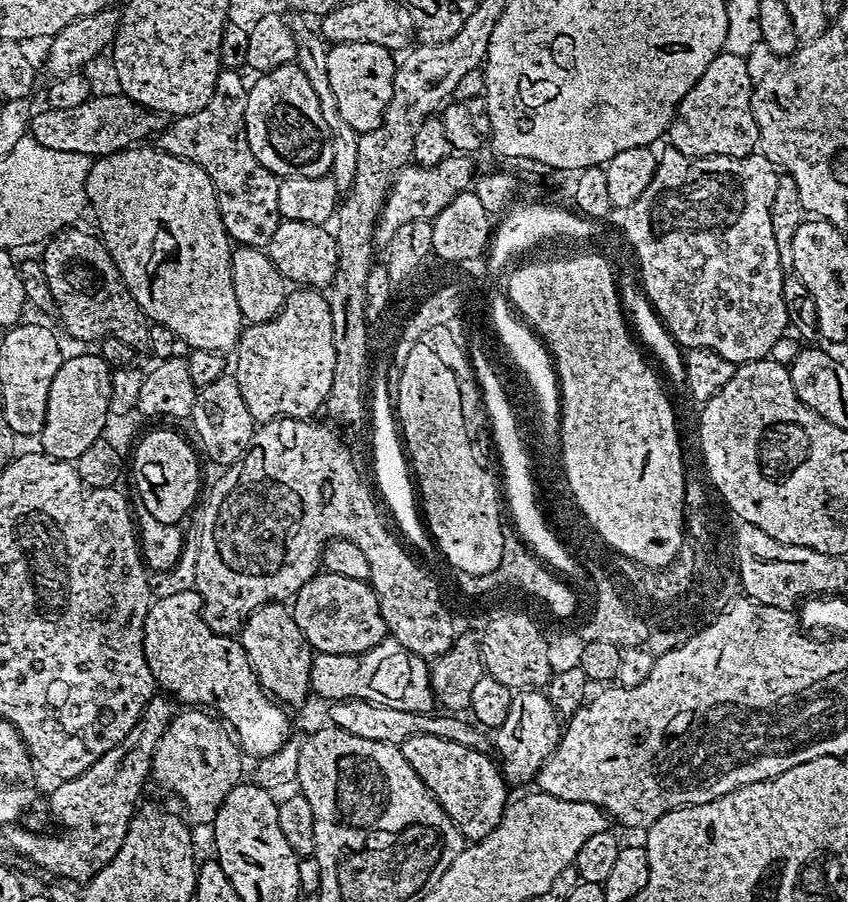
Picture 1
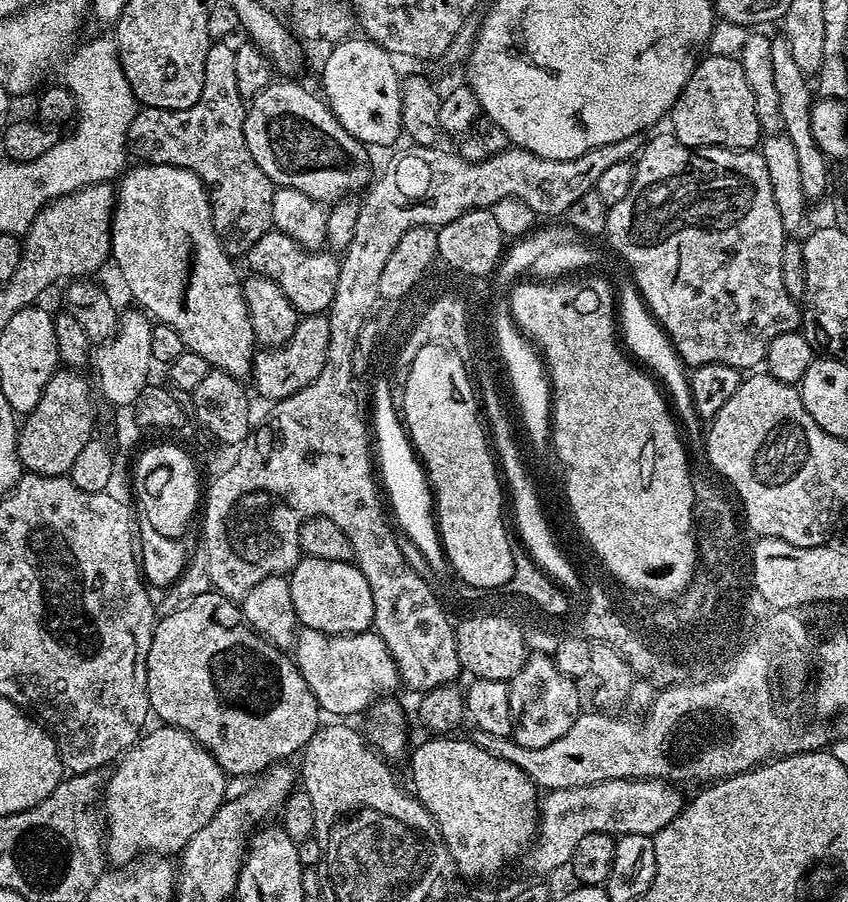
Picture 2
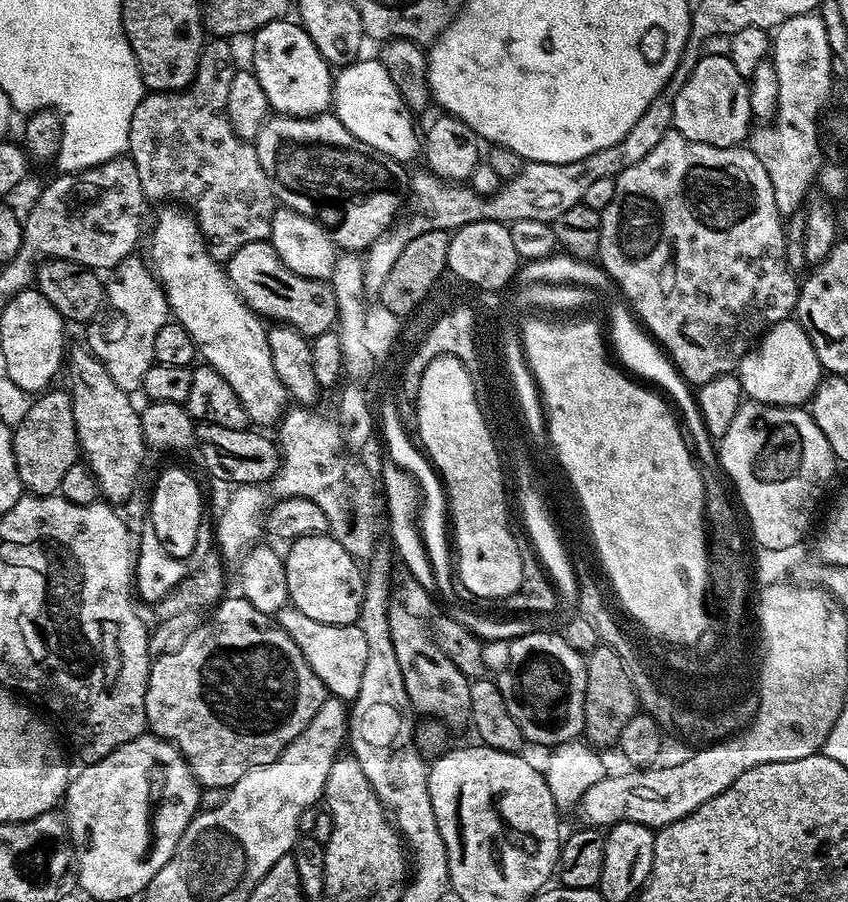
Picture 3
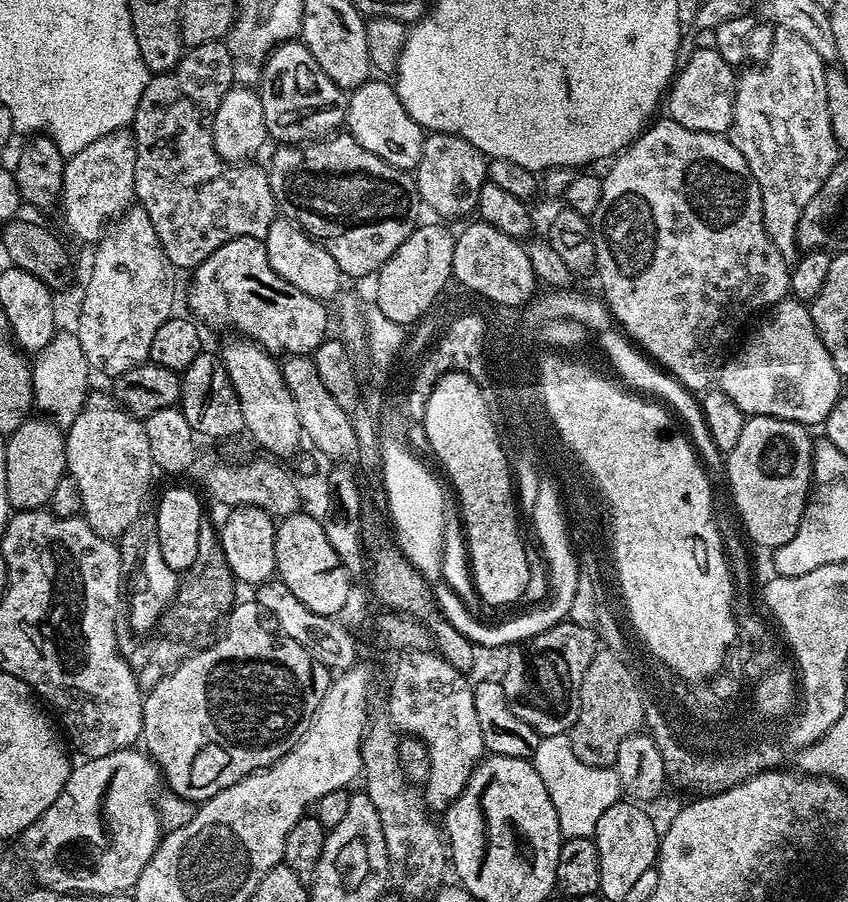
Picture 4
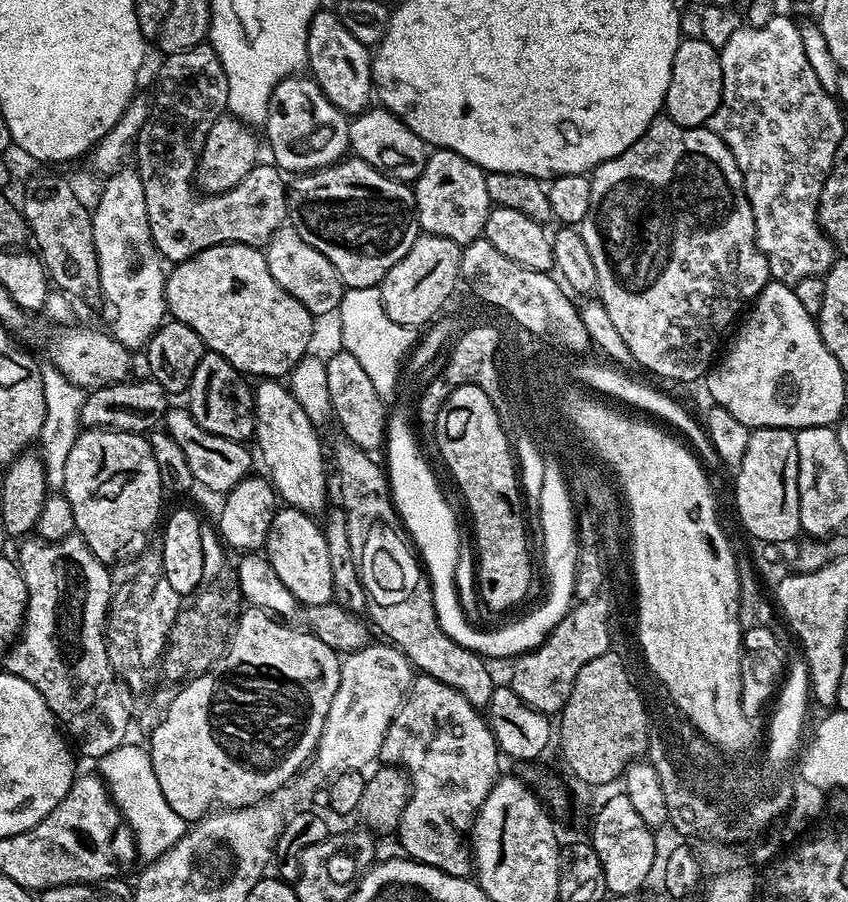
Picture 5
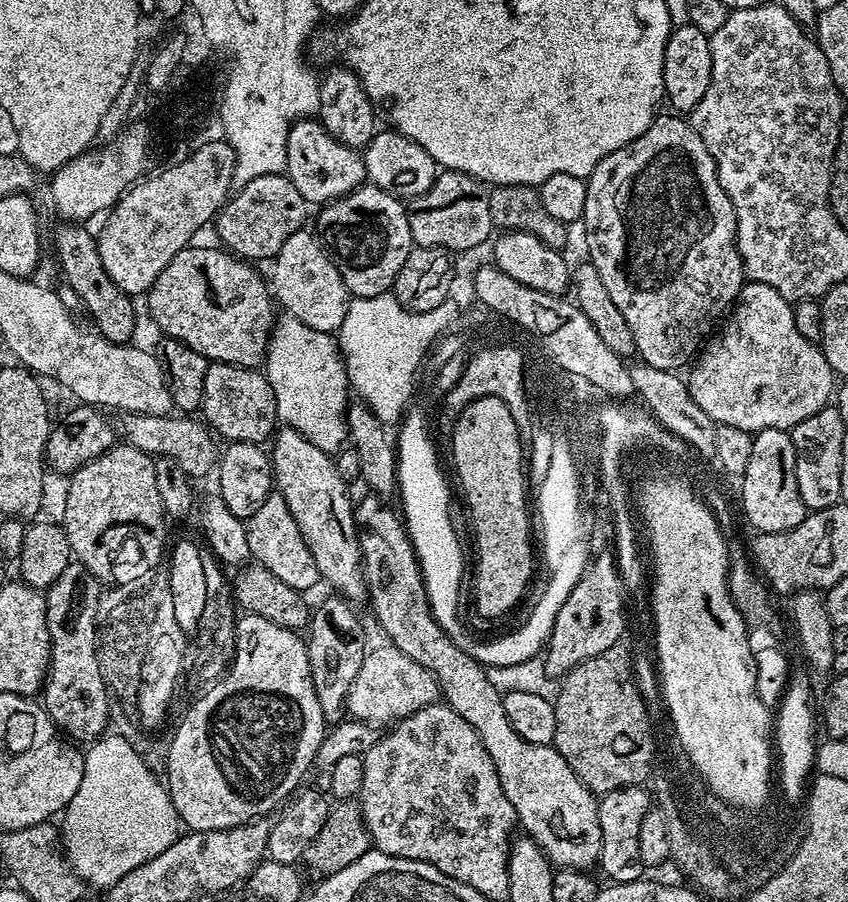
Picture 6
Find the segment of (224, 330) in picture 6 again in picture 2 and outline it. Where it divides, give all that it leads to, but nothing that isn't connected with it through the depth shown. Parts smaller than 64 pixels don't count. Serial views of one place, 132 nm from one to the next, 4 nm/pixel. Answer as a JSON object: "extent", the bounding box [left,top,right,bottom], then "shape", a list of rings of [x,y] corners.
{"extent":[246,230,340,316],"shape":[[[269,230],[254,242],[249,250],[246,263],[257,276],[265,276],[274,281],[290,298],[297,312],[304,316],[319,316],[327,313],[334,302],[334,294],[338,290],[338,274],[340,260],[328,250],[305,250],[286,234]]]}

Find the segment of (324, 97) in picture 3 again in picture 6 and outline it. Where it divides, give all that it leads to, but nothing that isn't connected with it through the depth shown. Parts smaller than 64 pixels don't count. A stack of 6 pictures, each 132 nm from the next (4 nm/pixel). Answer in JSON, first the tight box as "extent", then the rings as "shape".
{"extent":[286,118,368,206],"shape":[[[309,118],[293,123],[288,131],[286,144],[286,175],[294,186],[298,186],[298,194],[310,206],[323,206],[332,200],[350,194],[355,188],[363,188],[368,180],[368,171],[364,165],[363,155],[357,149],[338,142],[315,119]]]}

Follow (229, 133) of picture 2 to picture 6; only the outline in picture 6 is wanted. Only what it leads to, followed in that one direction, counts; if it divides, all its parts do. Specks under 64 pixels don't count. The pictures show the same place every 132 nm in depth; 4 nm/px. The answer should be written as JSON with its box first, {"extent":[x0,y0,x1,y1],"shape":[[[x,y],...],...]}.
{"extent":[214,172,310,261],"shape":[[[275,172],[239,185],[238,191],[216,214],[214,229],[221,245],[241,260],[271,261],[282,250],[290,234],[301,231],[308,220],[310,205],[298,194],[298,186],[286,174]]]}

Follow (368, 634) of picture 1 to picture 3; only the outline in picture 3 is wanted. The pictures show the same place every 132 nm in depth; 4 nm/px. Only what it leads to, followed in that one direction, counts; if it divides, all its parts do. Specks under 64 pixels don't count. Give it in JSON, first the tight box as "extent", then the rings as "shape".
{"extent":[282,535,362,624],"shape":[[[335,535],[302,536],[289,543],[282,559],[286,570],[291,607],[302,610],[306,618],[327,624],[351,624],[359,618],[362,606],[362,572],[352,568],[354,558],[336,542]]]}

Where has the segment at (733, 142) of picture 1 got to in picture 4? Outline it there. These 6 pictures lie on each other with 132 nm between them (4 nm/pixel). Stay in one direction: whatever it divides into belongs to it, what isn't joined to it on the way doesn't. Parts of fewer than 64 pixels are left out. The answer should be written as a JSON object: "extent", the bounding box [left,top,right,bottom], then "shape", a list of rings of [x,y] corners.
{"extent":[666,49,738,133],"shape":[[[695,49],[692,57],[678,71],[666,92],[667,115],[678,126],[695,132],[727,133],[736,115],[736,85],[738,76],[733,65],[722,58],[716,50]]]}

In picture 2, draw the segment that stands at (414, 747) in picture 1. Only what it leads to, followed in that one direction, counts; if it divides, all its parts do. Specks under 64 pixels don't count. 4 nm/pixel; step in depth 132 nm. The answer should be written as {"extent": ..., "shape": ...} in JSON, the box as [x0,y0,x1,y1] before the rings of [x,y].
{"extent":[410,739,538,880],"shape":[[[428,739],[432,740],[410,752],[416,799],[434,818],[454,868],[456,864],[468,880],[498,875],[533,843],[538,831],[536,785],[518,766],[482,750],[471,739]]]}

